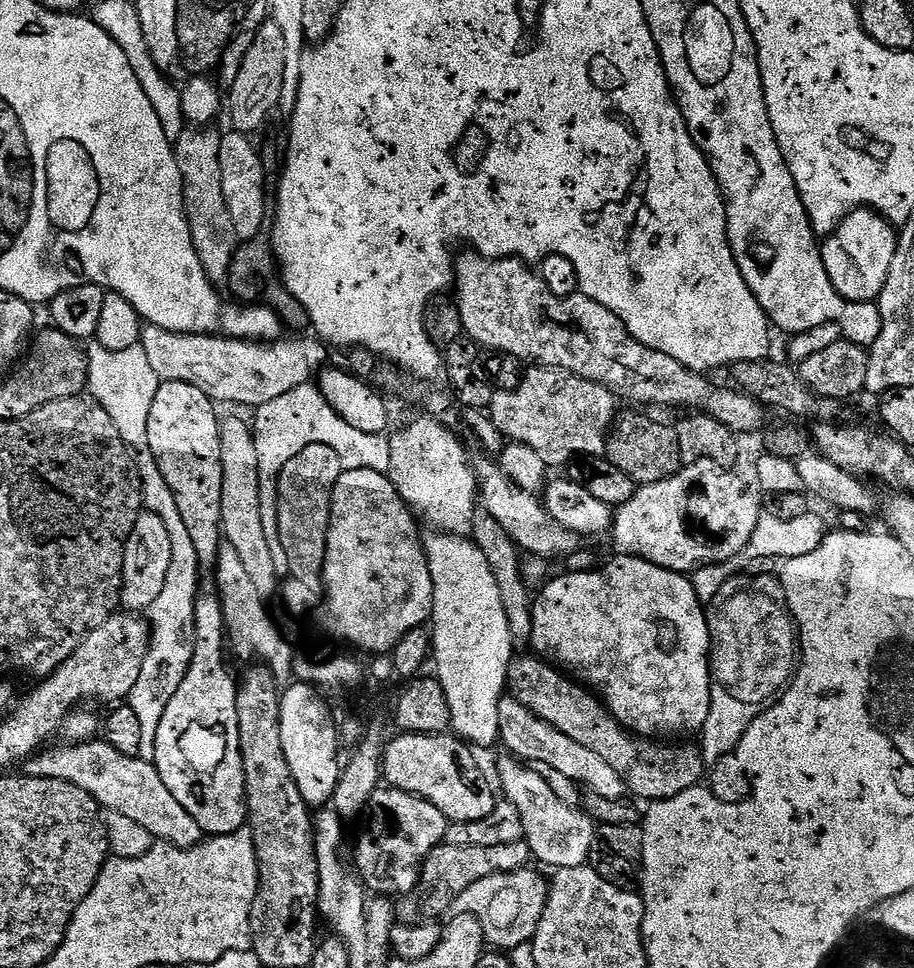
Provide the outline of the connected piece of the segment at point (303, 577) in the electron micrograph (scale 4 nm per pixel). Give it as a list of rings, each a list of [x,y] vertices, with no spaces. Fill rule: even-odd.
[[[324,445],[306,447],[282,467],[278,480],[278,533],[290,560],[291,577],[300,582],[313,586],[321,583],[332,513],[332,495],[334,486],[344,471],[338,454],[330,446]]]

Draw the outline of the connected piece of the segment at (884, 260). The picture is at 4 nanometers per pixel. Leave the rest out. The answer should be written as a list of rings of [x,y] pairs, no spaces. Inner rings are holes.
[[[856,208],[823,241],[820,253],[838,290],[846,300],[875,301],[886,286],[890,262],[894,262],[898,232],[884,217],[870,208]]]

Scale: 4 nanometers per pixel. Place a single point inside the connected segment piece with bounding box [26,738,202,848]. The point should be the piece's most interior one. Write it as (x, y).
(128, 785)

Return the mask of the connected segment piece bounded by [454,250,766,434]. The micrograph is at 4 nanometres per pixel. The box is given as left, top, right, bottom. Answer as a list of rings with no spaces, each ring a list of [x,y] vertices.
[[[464,250],[464,252],[455,257],[454,260],[454,299],[457,306],[460,307],[460,317],[464,323],[464,330],[467,339],[476,341],[481,349],[491,350],[493,353],[505,352],[506,354],[514,354],[517,358],[525,362],[531,362],[536,366],[543,366],[546,368],[561,368],[567,372],[578,374],[582,378],[586,378],[590,382],[598,382],[602,387],[609,388],[612,393],[617,397],[623,398],[625,396],[628,400],[633,400],[636,404],[661,404],[664,408],[688,408],[684,410],[695,410],[697,413],[705,416],[712,416],[718,422],[722,422],[722,426],[726,426],[731,432],[743,434],[743,432],[756,432],[759,433],[765,427],[764,415],[766,409],[764,405],[759,404],[752,396],[747,396],[746,393],[737,390],[735,387],[727,386],[728,388],[719,388],[714,381],[708,380],[709,378],[705,373],[695,372],[686,366],[682,366],[682,362],[675,361],[670,358],[670,354],[662,354],[658,350],[654,350],[650,346],[646,346],[642,342],[638,342],[630,334],[630,330],[626,330],[626,326],[622,322],[622,318],[618,318],[618,314],[614,314],[602,306],[598,302],[594,302],[590,297],[583,294],[575,294],[576,296],[568,296],[563,300],[538,273],[535,272],[535,267],[529,266],[525,261],[519,258],[505,258],[503,260],[491,260],[485,256],[480,256],[471,250]]]

